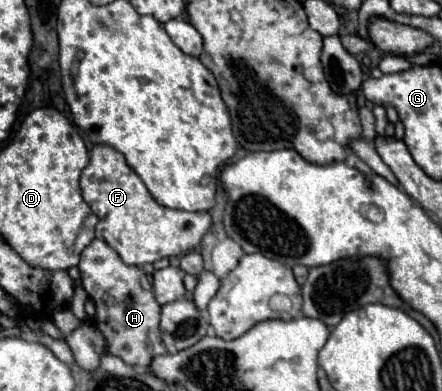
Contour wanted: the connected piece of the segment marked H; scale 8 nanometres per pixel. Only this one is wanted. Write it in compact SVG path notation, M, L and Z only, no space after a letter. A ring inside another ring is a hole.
M93 240L83 250L79 272L81 286L95 304L95 326L107 342L105 354L119 356L123 362L143 368L149 368L155 356L167 354L159 330L161 306L153 296L149 274L145 274L141 268L123 264L119 254L105 240Z

